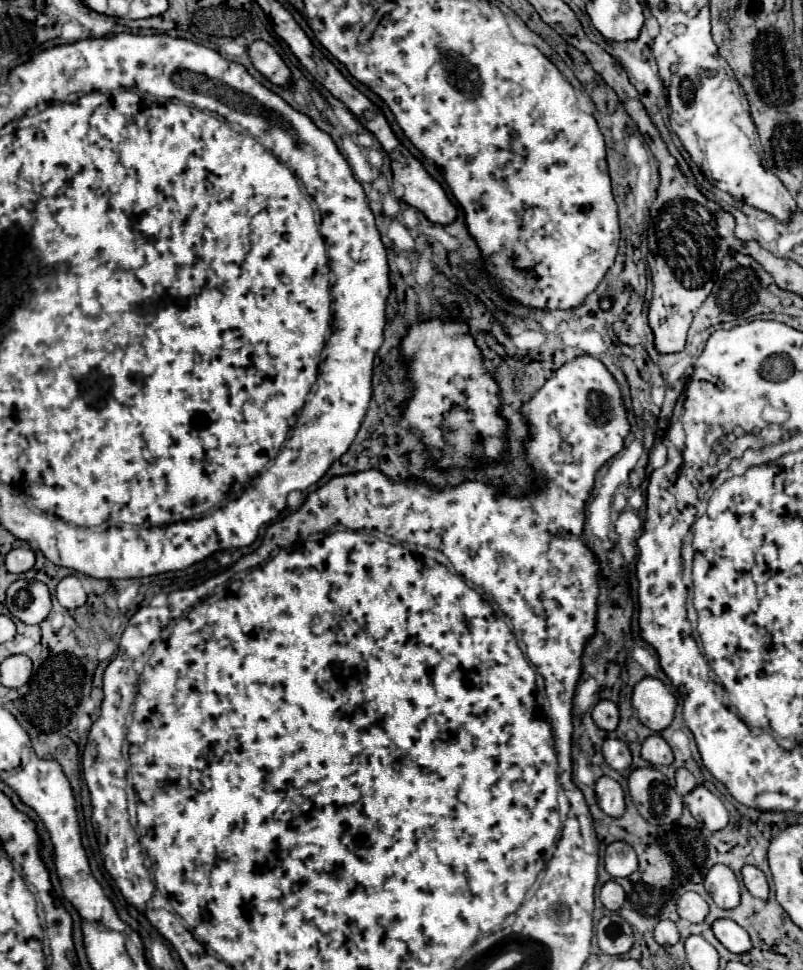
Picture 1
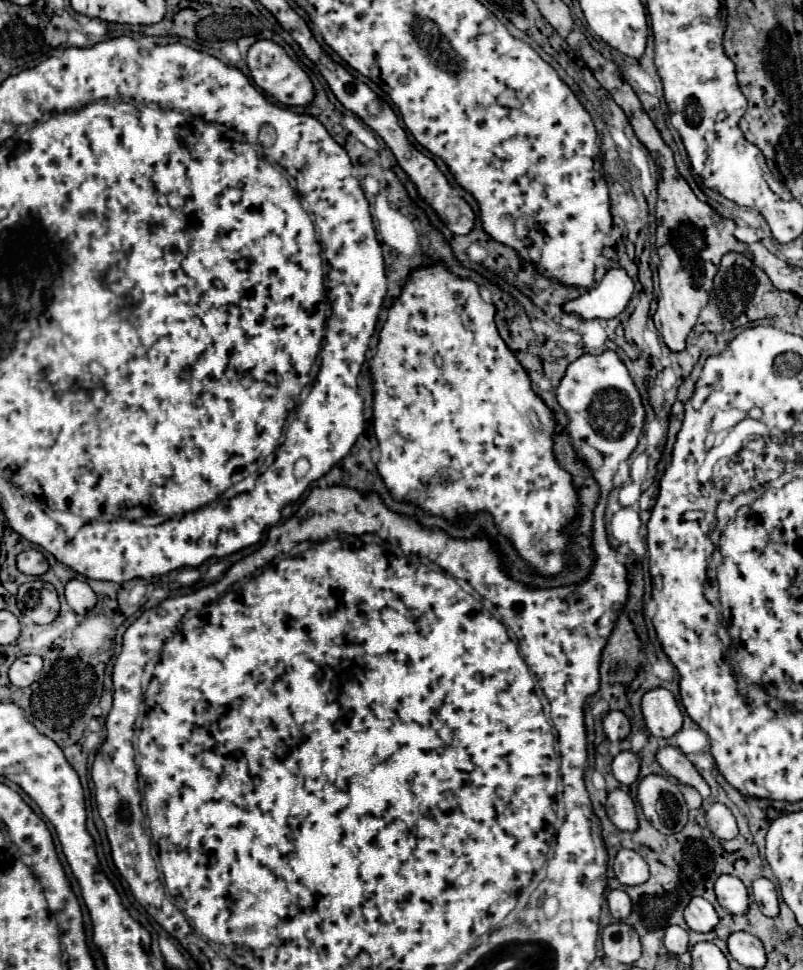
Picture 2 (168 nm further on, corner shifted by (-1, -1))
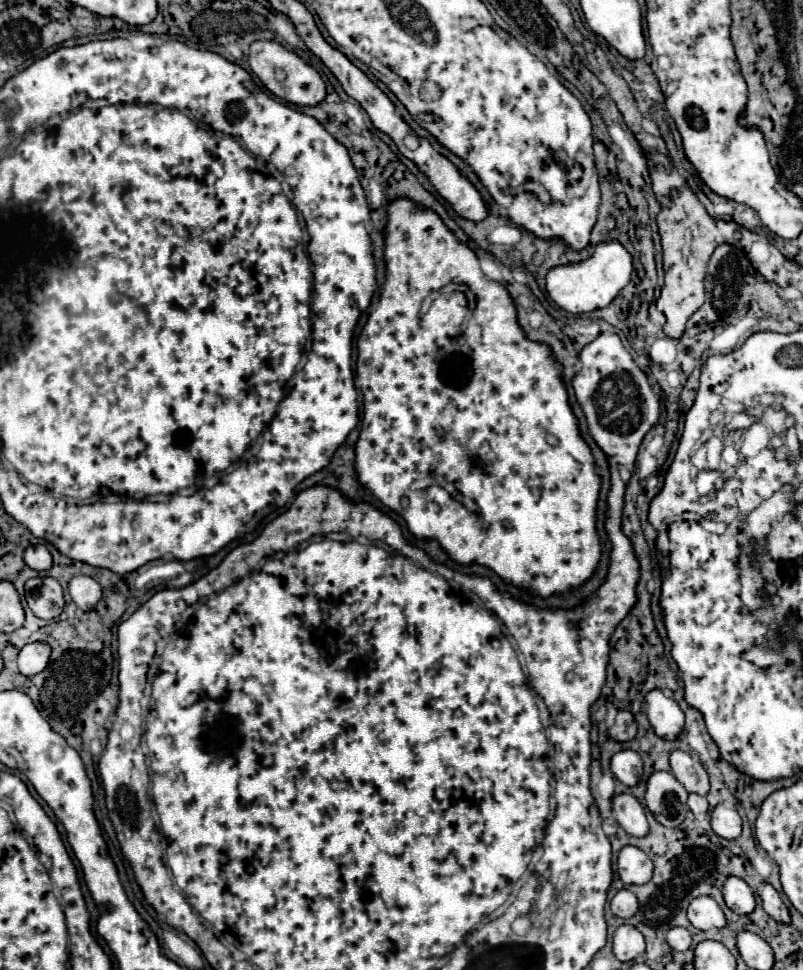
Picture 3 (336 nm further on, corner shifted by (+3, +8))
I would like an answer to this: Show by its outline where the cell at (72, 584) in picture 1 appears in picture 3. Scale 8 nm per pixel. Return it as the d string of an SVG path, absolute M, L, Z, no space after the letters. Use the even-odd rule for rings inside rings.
M74 576L68 582L68 594L80 610L92 610L102 596L102 588L90 576Z

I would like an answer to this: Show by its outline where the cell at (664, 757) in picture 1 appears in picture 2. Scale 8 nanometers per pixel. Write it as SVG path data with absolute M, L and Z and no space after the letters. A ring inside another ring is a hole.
M678 747L660 749L656 759L658 759L658 763L662 765L662 769L666 773L676 777L682 785L694 787L704 799L708 799L708 795L710 795L708 783L702 779L702 775L696 771L696 767L690 763L690 759Z

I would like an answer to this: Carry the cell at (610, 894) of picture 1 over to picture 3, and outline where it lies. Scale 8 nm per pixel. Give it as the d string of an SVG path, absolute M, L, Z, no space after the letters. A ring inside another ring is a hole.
M622 888L614 894L614 898L610 902L610 910L620 918L630 918L638 912L638 898L630 890Z

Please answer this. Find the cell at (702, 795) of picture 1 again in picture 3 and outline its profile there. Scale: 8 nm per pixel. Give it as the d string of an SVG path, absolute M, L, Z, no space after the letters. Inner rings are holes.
M718 804L710 810L712 830L722 838L738 838L742 832L742 818L734 808Z

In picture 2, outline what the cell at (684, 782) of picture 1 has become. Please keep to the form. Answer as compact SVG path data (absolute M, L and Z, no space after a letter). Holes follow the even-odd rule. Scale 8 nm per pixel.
M684 787L682 789L682 793L684 793L684 799L686 799L686 803L688 803L688 807L690 809L700 809L702 807L702 803L704 803L704 799L700 797L700 793L694 789L694 787Z

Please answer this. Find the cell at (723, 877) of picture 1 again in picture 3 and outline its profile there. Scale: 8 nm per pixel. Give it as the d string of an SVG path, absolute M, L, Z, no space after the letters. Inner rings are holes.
M728 878L724 882L724 902L730 910L734 910L736 914L750 914L756 906L756 900L754 900L754 892L750 890L750 886L742 880L742 878Z

